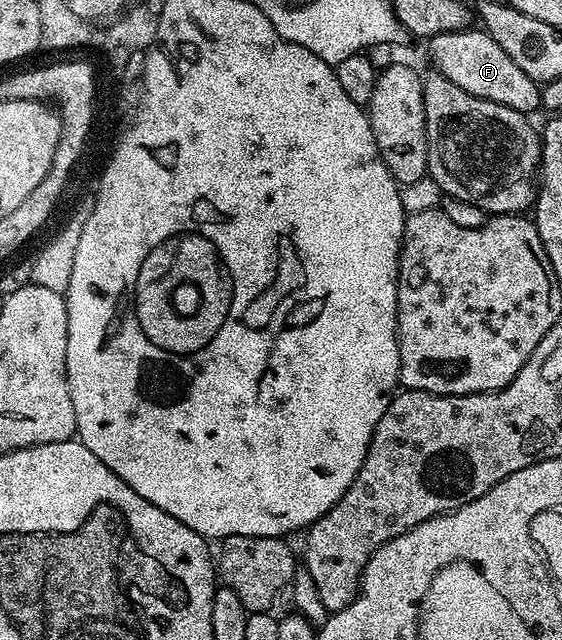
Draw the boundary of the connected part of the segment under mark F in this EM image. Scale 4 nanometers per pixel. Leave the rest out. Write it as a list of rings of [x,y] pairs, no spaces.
[[[484,29],[439,33],[434,39],[428,40],[427,47],[437,66],[434,68],[440,75],[447,77],[447,81],[455,81],[459,89],[522,113],[530,113],[541,107],[541,87],[531,77],[527,77],[527,73],[523,73],[523,69],[519,69],[519,65],[515,65],[515,61],[511,61],[503,49],[499,49],[499,45],[495,45]]]

